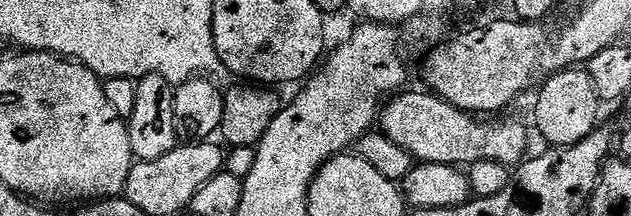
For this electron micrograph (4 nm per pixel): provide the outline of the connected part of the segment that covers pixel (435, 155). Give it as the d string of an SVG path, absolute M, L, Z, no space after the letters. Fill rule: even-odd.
M399 93L393 100L385 103L380 114L380 130L396 144L400 144L400 148L408 151L418 162L466 168L472 162L492 160L504 164L507 168L514 168L527 157L526 145L529 144L530 138L526 135L524 123L513 122L510 118L504 119L503 122L483 120L448 104L436 94L406 93Z

